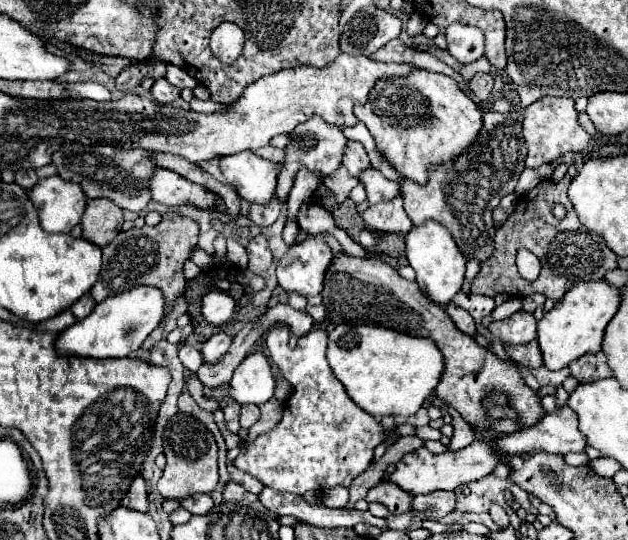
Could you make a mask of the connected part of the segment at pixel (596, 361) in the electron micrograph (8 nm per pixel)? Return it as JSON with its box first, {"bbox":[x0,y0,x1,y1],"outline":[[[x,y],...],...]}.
{"bbox":[569,351,611,383],"outline":[[[603,351],[585,353],[583,357],[579,357],[577,361],[569,365],[569,371],[579,383],[591,383],[591,381],[611,375],[611,369],[607,365],[607,357],[603,355]]]}

